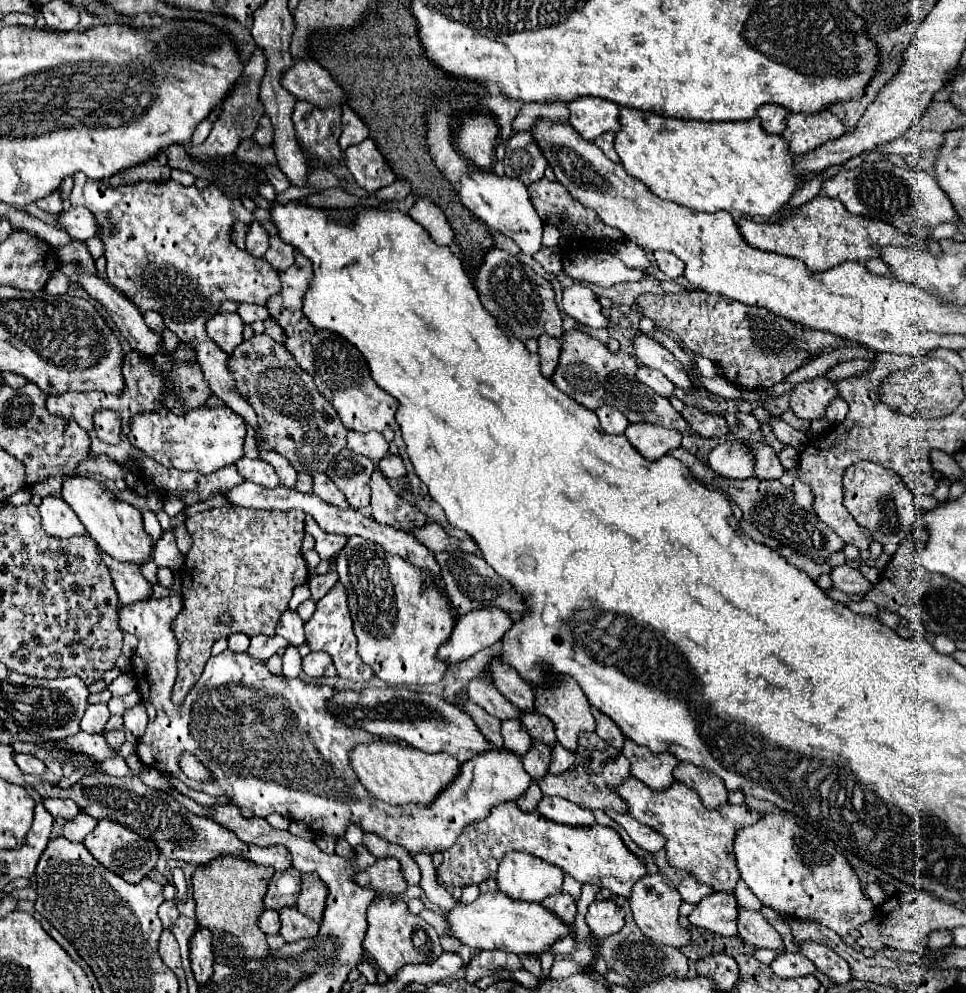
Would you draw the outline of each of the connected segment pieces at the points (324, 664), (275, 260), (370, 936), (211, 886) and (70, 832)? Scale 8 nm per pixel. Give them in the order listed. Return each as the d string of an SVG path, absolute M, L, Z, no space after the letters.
M311 652L303 658L303 672L311 678L331 678L335 676L335 666L329 654L325 652Z
M271 236L269 242L271 242L271 246L265 254L265 260L273 266L273 270L279 270L279 272L287 270L295 262L295 248L277 236Z
M375 898L367 910L367 924L369 928L363 940L363 948L375 958L375 962L387 976L395 976L397 970L405 964L435 962L443 954L437 932L421 916L411 914L407 910L407 902L403 902L401 898Z
M221 856L215 862L201 866L193 874L193 898L197 902L197 922L213 934L213 952L217 964L243 966L249 960L263 958L269 954L265 934L259 928L259 916L265 910L263 896L267 892L267 882L275 874L269 866L257 866L243 858Z
M79 812L77 818L69 820L65 826L63 826L63 836L69 840L69 842L83 842L83 838L93 832L97 826L97 820Z

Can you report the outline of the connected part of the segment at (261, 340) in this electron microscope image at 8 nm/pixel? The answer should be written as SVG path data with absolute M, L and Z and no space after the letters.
M255 334L249 340L243 340L237 350L233 350L233 354L229 356L229 370L233 370L237 392L241 392L241 398L245 398L245 402L249 402L257 414L261 450L273 450L285 456L297 472L325 472L335 454L345 448L347 430L345 426L341 426L341 418L337 418L331 402L317 390L313 378L309 378L309 374L305 374L305 370L297 366L293 354L289 354L289 350L285 350L281 342L269 338L267 334Z

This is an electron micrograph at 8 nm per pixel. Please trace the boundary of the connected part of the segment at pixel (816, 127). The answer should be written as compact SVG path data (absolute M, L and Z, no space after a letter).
M823 110L819 114L789 112L787 128L781 136L789 144L791 154L807 154L817 146L843 136L845 132L845 124L831 114L831 110Z

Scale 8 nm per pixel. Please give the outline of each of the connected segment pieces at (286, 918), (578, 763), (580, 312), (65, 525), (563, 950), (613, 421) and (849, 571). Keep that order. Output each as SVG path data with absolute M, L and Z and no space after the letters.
M285 908L279 914L281 914L279 934L285 938L285 942L297 942L303 938L317 936L319 924L307 916L303 916L297 908Z
M583 732L579 734L579 746L575 750L573 766L559 776L545 774L541 780L537 780L537 784L545 796L559 796L589 810L599 808L599 810L615 810L615 812L625 814L627 804L619 798L615 788L623 784L625 778L629 776L631 776L629 760L619 750L613 750L613 746L597 738L595 732Z
M573 284L563 290L563 310L573 316L577 322L593 328L607 328L611 326L611 320L603 316L601 304L595 296L595 292L587 286Z
M53 496L43 498L39 512L43 518L43 528L51 536L69 538L69 536L85 534L85 526L77 518L77 514L69 508L69 504L65 504L63 498L53 498Z
M571 936L559 938L559 940L549 948L549 952L551 952L553 956L557 956L557 954L571 954L573 950L575 950L575 942L573 942Z
M601 406L595 410L595 414L599 416L599 422L601 422L601 428L607 432L607 434L623 434L625 428L629 426L627 418L613 406Z
M847 564L833 568L831 580L833 580L833 586L845 594L867 594L873 588L873 584L859 570Z

